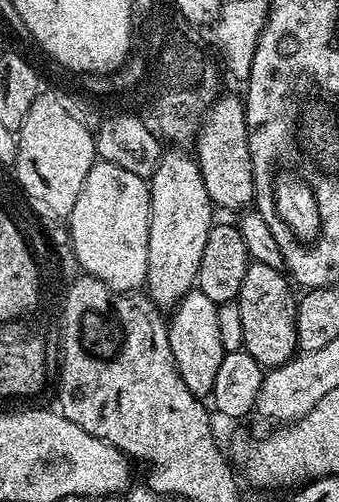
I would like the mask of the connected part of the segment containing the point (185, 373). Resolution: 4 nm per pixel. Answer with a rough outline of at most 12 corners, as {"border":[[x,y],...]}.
{"border":[[196,287],[167,321],[185,387],[210,398],[224,354],[219,306]]}

